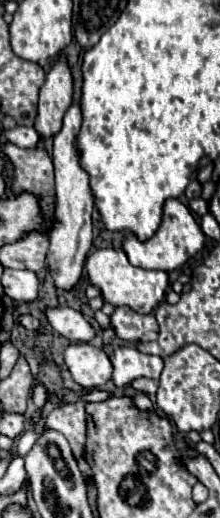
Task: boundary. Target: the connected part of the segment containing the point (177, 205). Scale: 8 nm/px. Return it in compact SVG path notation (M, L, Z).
M168 200L166 202L166 210L164 210L164 220L160 224L160 228L156 230L156 234L152 238L148 238L146 242L140 242L134 234L126 234L122 240L122 250L128 256L132 266L140 266L144 270L162 270L162 272L172 272L176 268L180 268L190 256L194 256L202 246L204 246L204 232L200 230L200 226L196 224L194 216L190 214L190 210L180 202L180 200Z

